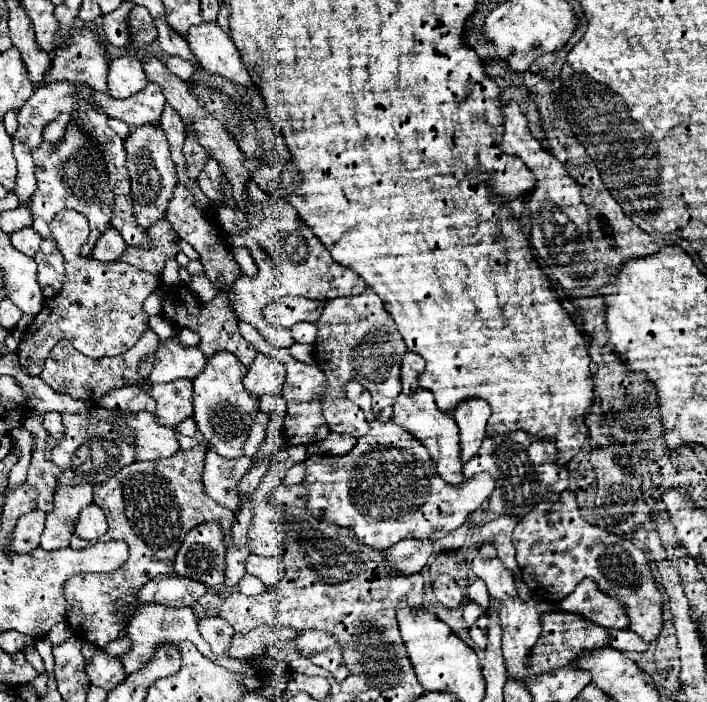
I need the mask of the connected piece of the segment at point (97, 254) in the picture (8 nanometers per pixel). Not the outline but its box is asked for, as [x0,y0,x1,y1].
[90,228,126,262]

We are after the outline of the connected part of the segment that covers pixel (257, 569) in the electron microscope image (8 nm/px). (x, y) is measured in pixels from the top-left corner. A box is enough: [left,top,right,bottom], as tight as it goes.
[246,556,284,588]

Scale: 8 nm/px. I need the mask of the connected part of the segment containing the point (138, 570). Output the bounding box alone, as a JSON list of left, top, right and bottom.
[64,444,234,648]

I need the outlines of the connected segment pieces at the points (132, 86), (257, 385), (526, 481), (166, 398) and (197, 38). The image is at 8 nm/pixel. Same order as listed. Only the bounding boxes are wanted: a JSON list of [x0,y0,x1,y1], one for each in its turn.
[[108,56,148,98],[244,354,286,396],[464,432,568,518],[148,380,192,428],[186,22,254,88]]

